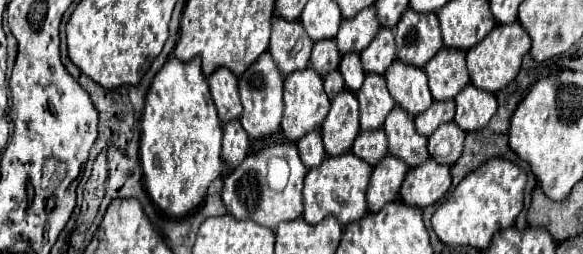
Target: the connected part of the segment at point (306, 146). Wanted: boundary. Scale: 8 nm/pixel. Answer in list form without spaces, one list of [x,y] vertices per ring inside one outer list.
[[[315,129],[311,133],[307,133],[305,137],[301,137],[297,141],[297,149],[301,155],[301,161],[305,163],[307,169],[319,165],[325,159],[325,147],[323,147],[323,137],[321,131]]]

